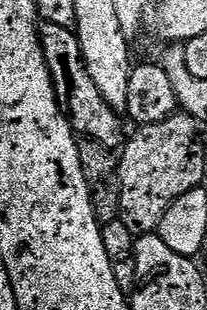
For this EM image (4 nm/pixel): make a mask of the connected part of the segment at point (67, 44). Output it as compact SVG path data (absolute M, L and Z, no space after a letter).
M46 24L42 27L39 39L43 45L55 95L59 98L59 105L63 107L63 113L67 115L72 130L76 135L92 138L105 144L105 148L118 151L125 142L124 119L120 111L109 108L109 104L105 104L105 96L101 96L101 88L93 84L93 76L89 76L89 68L85 68L85 60L81 56L79 37L69 28L57 28L57 24Z

